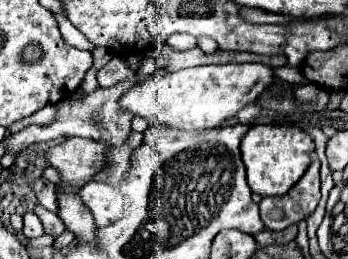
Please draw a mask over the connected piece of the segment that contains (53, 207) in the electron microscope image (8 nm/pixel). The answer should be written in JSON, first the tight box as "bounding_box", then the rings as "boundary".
{"bounding_box":[32,178,58,212],"boundary":[[[40,178],[38,182],[32,184],[32,190],[36,192],[36,198],[44,208],[48,208],[50,212],[58,212],[58,198],[54,184],[46,184],[46,180]]]}

